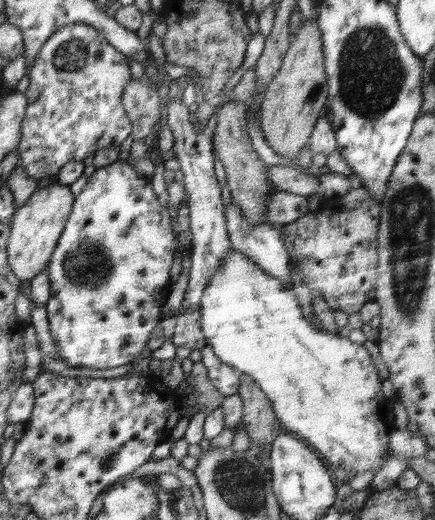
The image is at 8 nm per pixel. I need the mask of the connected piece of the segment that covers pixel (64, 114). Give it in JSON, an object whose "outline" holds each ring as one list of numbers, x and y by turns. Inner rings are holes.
{"outline":[[83,22,67,24,59,28,37,52,35,62,29,68,29,86,24,92,28,97,23,121,23,139,17,148,16,167,21,167,27,177,40,183,58,175,60,168,69,161,82,161,107,146,120,146,132,132,132,123,122,103,123,91,131,81,129,60,115,49,93,26]]}

